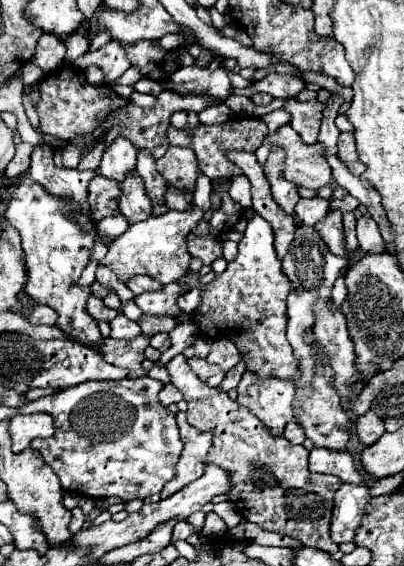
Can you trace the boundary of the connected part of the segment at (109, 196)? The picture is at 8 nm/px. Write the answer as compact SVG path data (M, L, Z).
M94 176L94 180L90 182L90 194L88 194L88 202L94 212L94 218L102 220L106 216L118 214L118 210L114 208L114 200L118 196L120 196L120 188L114 180L108 180L104 176Z

